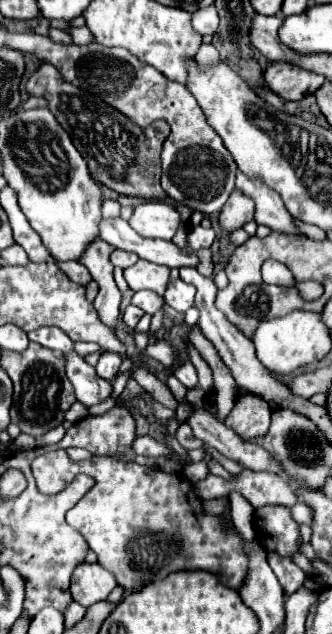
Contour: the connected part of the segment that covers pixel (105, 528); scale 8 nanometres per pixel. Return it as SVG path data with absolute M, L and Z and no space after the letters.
M100 456L82 460L80 466L80 472L92 476L96 484L74 508L68 510L66 522L84 536L90 550L98 556L98 564L112 572L120 586L126 590L136 590L178 570L208 570L220 574L222 582L230 588L240 588L248 572L248 558L244 556L242 540L236 534L224 534L218 516L204 514L194 486L184 476Z

